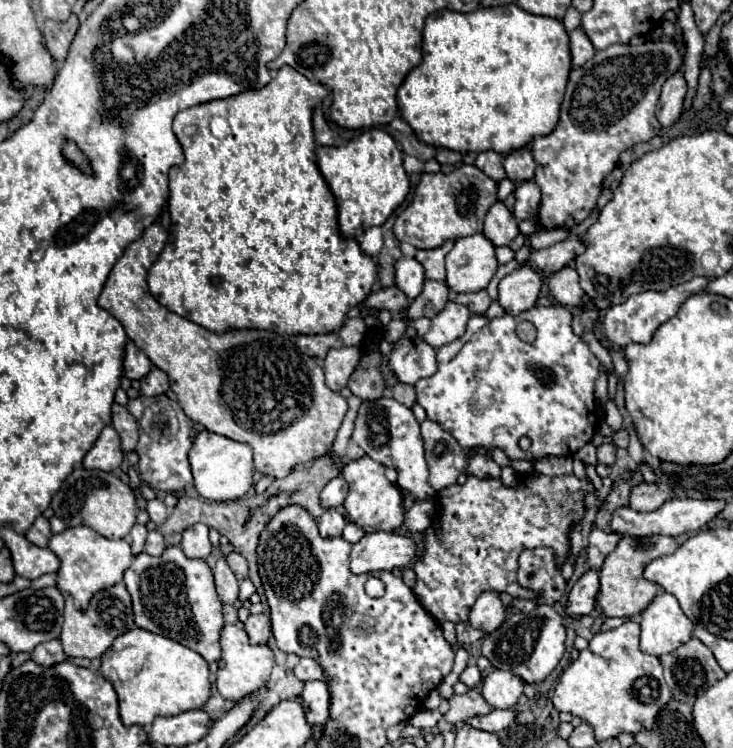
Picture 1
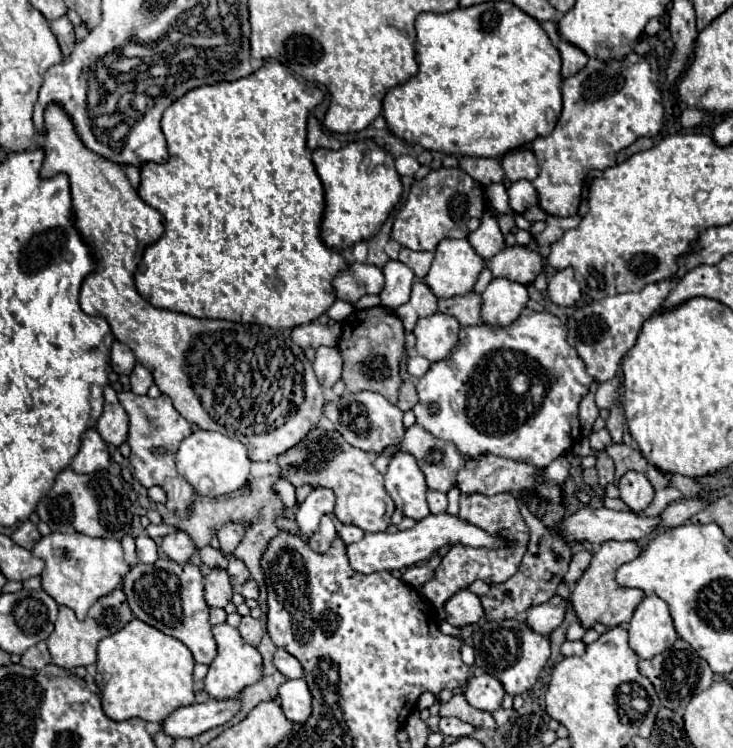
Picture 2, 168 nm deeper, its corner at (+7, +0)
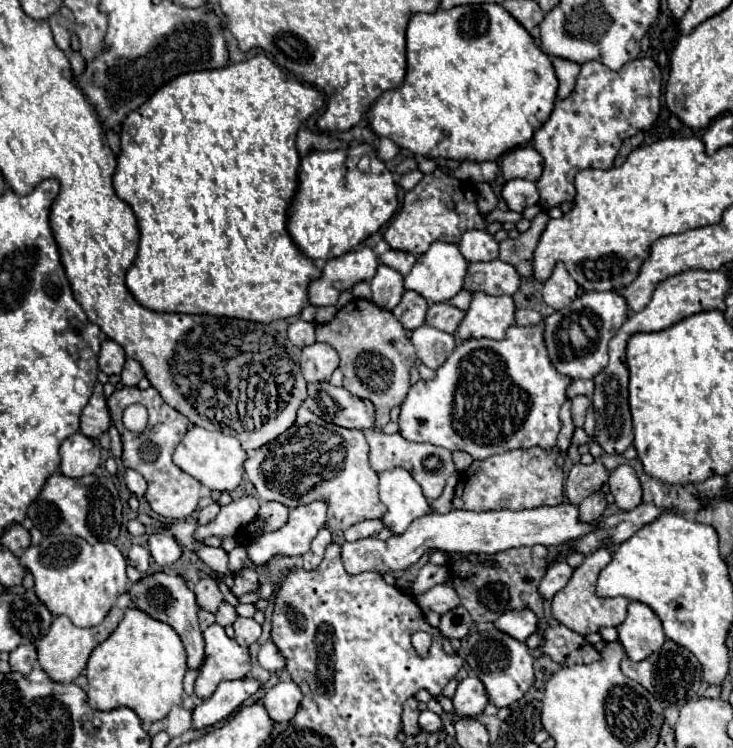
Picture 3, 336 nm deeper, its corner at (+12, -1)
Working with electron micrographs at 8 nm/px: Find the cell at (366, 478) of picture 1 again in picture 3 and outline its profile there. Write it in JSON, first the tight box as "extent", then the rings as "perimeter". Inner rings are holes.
{"extent":[244,406,386,530],"perimeter":[[[306,406],[298,408],[296,422],[280,438],[248,454],[244,470],[260,500],[282,502],[288,508],[316,500],[326,502],[330,530],[348,530],[362,520],[382,518],[386,510],[378,498],[378,474],[368,464],[368,442],[364,434],[324,422]]]}

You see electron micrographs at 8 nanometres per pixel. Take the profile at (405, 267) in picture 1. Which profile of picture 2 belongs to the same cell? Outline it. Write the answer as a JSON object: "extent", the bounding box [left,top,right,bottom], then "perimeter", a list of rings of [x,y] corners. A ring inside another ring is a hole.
{"extent":[379,259,415,309],"perimeter":[[[391,259],[383,267],[383,275],[385,275],[385,287],[379,295],[381,303],[389,309],[397,309],[405,301],[409,301],[415,275],[407,265],[403,265],[401,261],[391,261]]]}

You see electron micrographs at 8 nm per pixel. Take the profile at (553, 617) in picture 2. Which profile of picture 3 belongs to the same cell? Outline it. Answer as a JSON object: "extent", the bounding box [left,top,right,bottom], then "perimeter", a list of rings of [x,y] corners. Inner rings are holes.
{"extent":[492,610,538,642],"perimeter":[[[514,610],[514,612],[502,614],[492,624],[494,624],[496,630],[516,638],[518,642],[524,642],[538,628],[538,620],[530,610]]]}

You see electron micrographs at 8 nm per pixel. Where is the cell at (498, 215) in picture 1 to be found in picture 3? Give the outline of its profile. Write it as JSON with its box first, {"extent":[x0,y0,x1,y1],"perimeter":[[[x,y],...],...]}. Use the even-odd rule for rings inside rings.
{"extent":[458,230,498,262],"perimeter":[[[486,230],[464,232],[458,248],[466,262],[490,262],[498,258],[498,242]]]}

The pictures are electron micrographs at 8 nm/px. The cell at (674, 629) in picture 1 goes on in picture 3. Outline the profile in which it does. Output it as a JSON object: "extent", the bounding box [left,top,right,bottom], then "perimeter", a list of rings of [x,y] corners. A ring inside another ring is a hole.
{"extent":[618,602,666,662],"perimeter":[[[642,602],[628,604],[628,616],[618,626],[618,640],[630,660],[640,662],[660,650],[666,636],[660,618]]]}

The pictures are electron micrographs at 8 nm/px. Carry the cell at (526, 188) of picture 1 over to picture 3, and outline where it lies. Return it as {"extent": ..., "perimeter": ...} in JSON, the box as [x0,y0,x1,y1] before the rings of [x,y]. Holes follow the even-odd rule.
{"extent":[502,180,540,212],"perimeter":[[[508,180],[502,188],[502,198],[506,200],[508,208],[514,212],[524,212],[528,206],[534,206],[540,200],[536,182],[532,180]]]}

